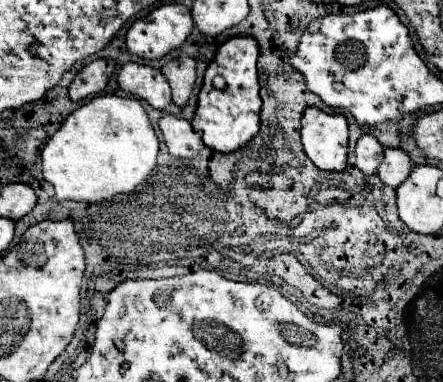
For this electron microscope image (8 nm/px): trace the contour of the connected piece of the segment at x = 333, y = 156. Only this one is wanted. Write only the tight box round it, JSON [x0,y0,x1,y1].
[302,107,348,171]

